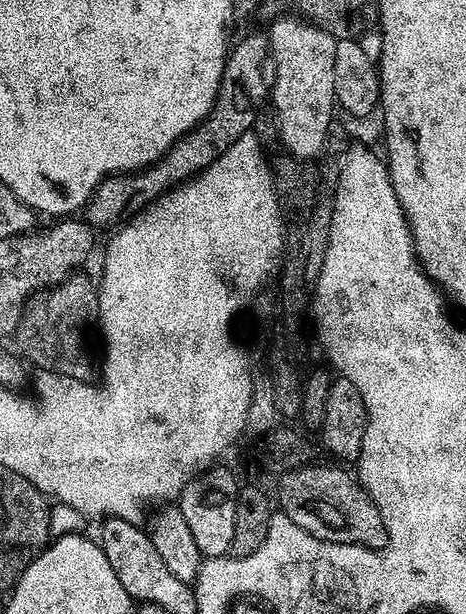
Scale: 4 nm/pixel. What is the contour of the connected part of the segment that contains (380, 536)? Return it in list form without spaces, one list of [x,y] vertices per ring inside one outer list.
[[[312,464],[282,475],[280,482],[283,483],[279,486],[282,513],[288,514],[293,524],[301,524],[305,532],[326,542],[364,546],[370,550],[384,549],[389,542],[389,530],[385,522],[383,526],[383,514],[375,507],[372,495],[345,471],[319,465]]]

